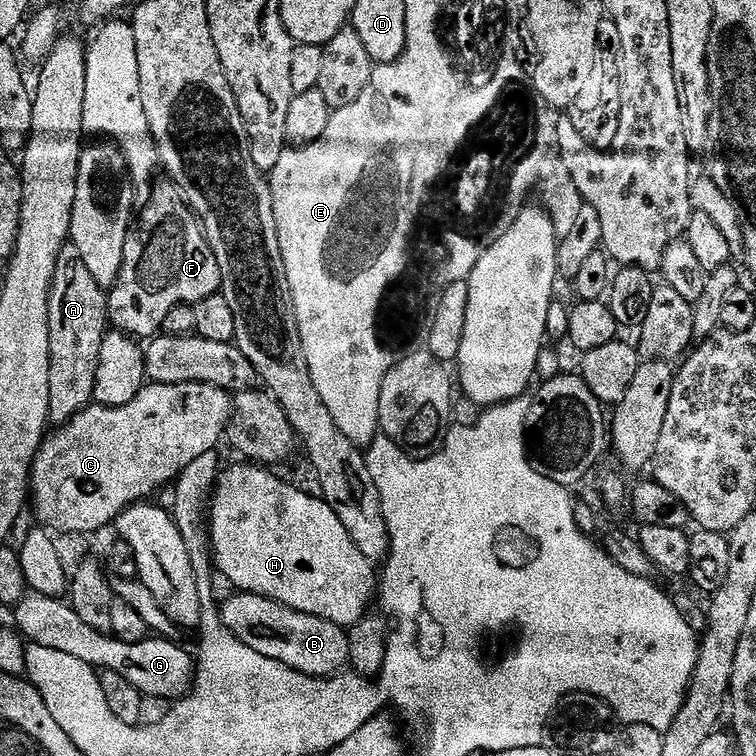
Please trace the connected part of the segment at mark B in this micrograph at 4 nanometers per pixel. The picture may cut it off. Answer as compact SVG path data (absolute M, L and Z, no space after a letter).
M237 591L228 601L219 605L220 621L250 650L274 658L307 676L334 676L349 667L348 633L326 618L302 614L290 606L268 596L255 596L252 592Z

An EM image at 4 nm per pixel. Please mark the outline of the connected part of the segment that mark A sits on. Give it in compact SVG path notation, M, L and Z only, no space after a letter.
M62 246L48 303L50 318L50 406L48 419L53 425L67 424L83 408L93 403L94 378L98 378L98 354L102 354L104 335L110 330L108 297L94 282L78 246Z

